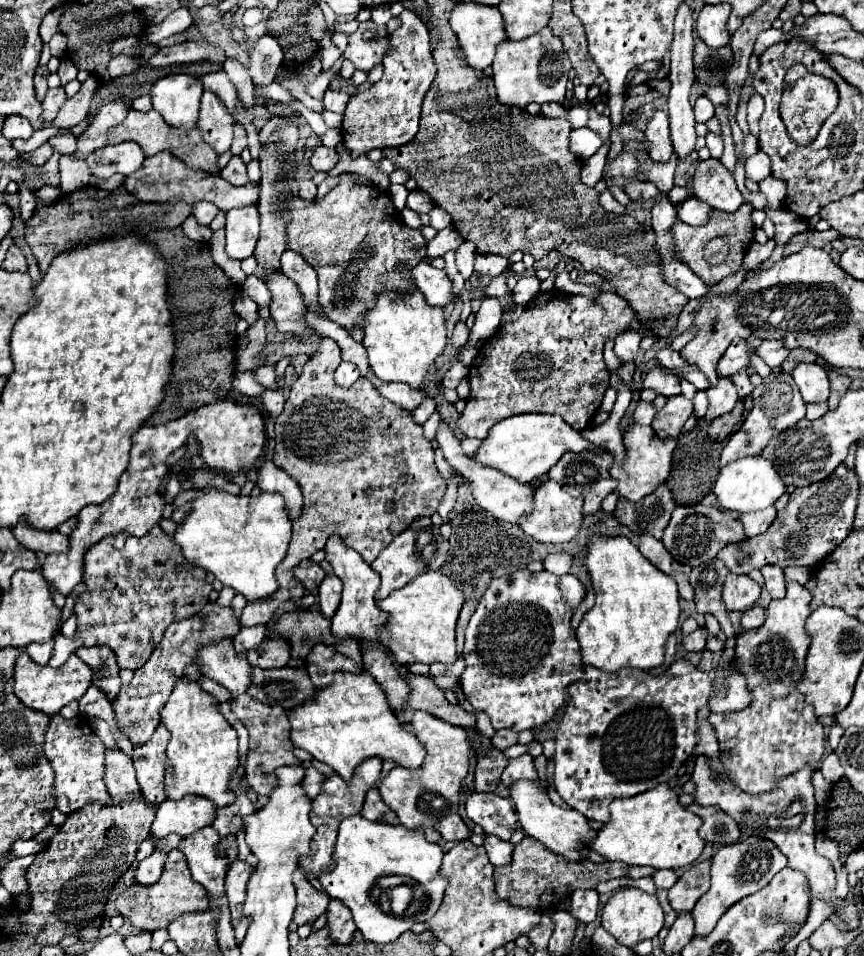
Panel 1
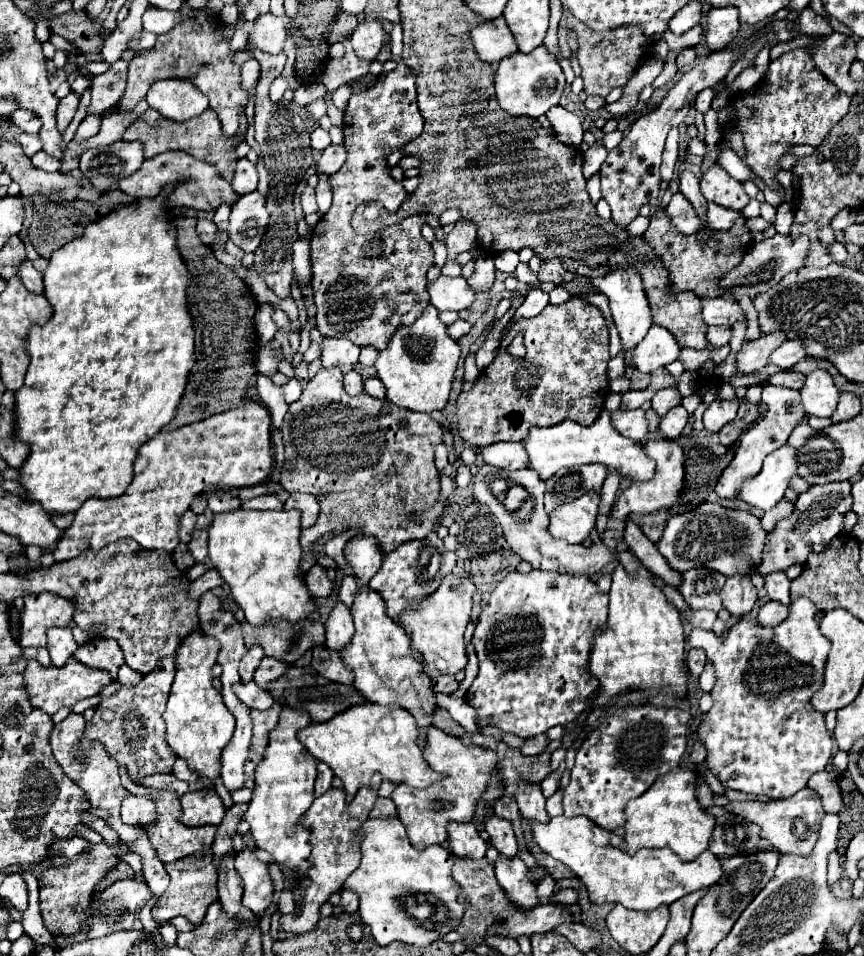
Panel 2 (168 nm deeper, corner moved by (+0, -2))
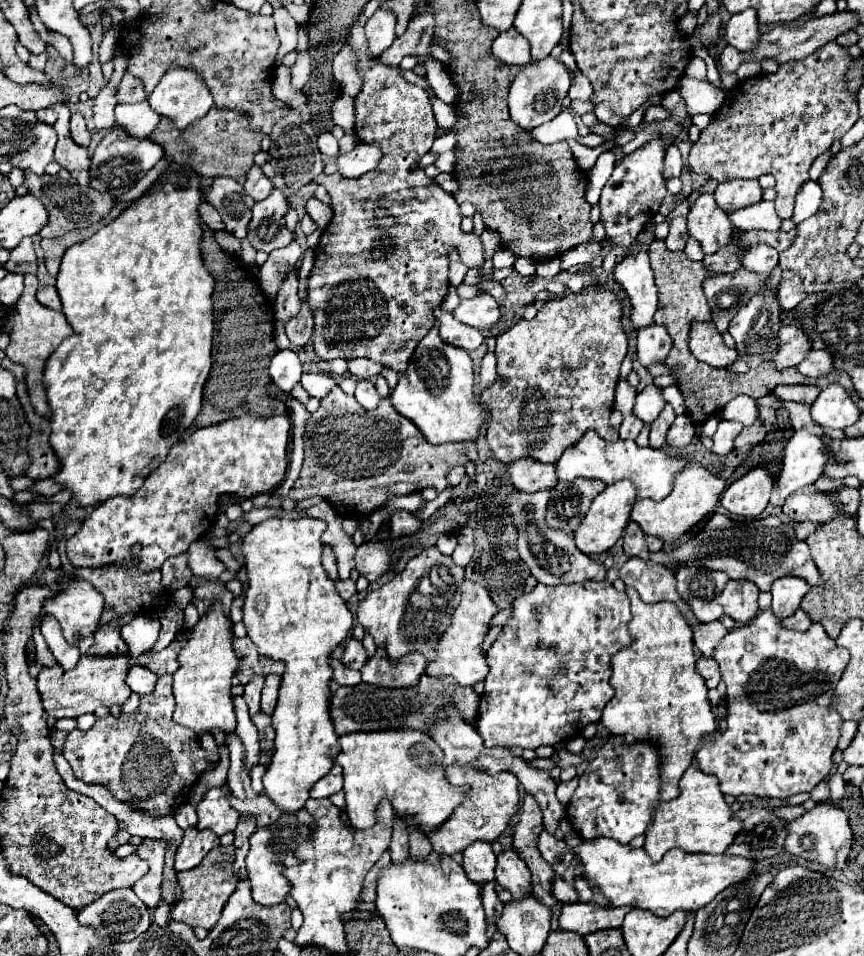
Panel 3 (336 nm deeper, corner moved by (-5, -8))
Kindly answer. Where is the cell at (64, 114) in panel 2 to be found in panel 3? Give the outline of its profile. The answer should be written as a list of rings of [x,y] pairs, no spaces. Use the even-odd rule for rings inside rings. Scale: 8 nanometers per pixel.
[[[79,113],[71,117],[71,139],[73,139],[77,145],[81,145],[81,147],[87,147],[89,141],[91,141],[91,135],[89,135],[89,131],[87,131],[87,127],[85,127],[85,119],[83,119],[83,115],[79,115]]]

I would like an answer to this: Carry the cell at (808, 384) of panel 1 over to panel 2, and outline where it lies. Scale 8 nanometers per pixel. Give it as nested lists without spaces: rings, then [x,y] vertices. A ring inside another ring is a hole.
[[[828,371],[808,373],[800,395],[808,415],[830,417],[838,405],[838,387],[834,385]]]

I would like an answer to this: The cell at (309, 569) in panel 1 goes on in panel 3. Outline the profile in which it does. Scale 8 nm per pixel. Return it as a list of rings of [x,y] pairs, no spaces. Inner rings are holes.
[[[347,579],[347,581],[337,581],[337,591],[341,597],[345,597],[345,601],[349,601],[355,593],[357,593],[357,587],[355,587],[355,581]]]

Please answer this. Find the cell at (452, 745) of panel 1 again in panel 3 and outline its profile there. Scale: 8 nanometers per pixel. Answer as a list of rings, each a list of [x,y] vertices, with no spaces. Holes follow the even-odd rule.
[[[479,769],[479,773],[469,773],[469,781],[471,791],[467,795],[467,799],[457,807],[457,811],[433,833],[429,833],[429,841],[433,845],[433,851],[439,855],[455,855],[455,853],[463,853],[463,849],[467,849],[473,841],[487,841],[487,843],[495,843],[499,839],[499,835],[509,827],[511,817],[517,813],[517,803],[519,803],[519,781],[517,777],[513,777],[513,773],[497,773],[497,775],[487,775]]]

